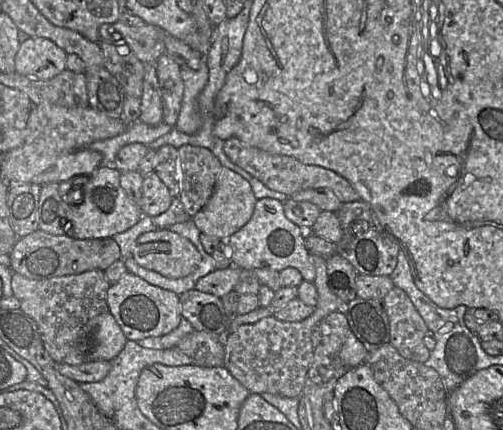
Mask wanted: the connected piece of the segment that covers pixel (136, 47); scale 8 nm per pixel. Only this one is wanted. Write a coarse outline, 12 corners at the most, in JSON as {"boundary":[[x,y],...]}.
{"boundary":[[102,24],[109,44],[127,45],[144,64],[165,54],[164,36],[155,25]]}

